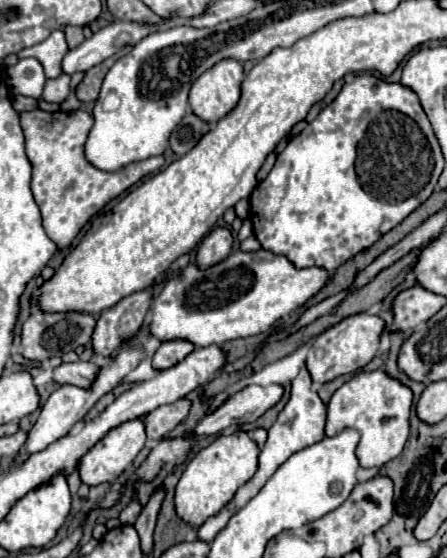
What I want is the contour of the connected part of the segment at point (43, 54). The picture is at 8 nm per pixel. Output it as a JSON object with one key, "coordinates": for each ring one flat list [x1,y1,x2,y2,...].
{"coordinates":[[57,29,45,41,41,41,33,47,21,49,19,55,37,55,37,59,43,65,46,77,57,78,62,74,61,62,67,55,67,51,69,51,69,47,65,41,65,33,61,29]]}

